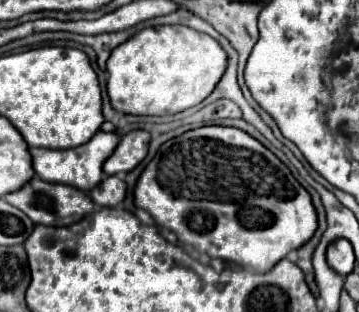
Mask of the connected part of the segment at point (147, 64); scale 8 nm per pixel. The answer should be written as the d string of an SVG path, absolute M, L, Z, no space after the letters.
M175 24L139 30L107 60L111 106L125 114L175 114L205 100L225 72L227 56L219 42L203 32Z

